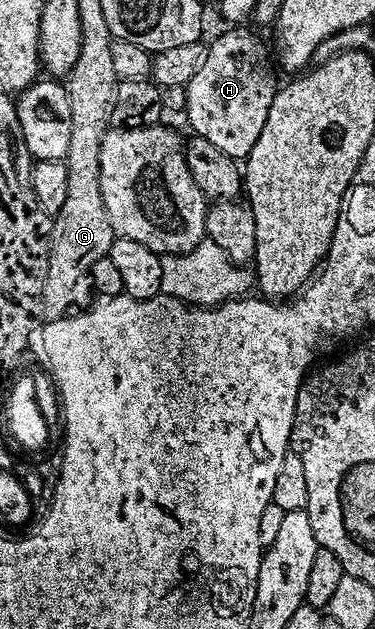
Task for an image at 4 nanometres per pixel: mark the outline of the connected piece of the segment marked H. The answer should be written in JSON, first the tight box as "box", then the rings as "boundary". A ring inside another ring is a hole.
{"box":[184,26,278,160],"boundary":[[[234,26],[232,30],[222,33],[212,44],[205,49],[202,66],[195,71],[190,82],[185,85],[186,106],[184,116],[187,116],[192,132],[222,150],[224,154],[235,160],[245,159],[258,135],[265,125],[266,116],[270,110],[270,104],[276,97],[278,83],[276,84],[276,66],[271,54],[265,44],[244,26]]]}

